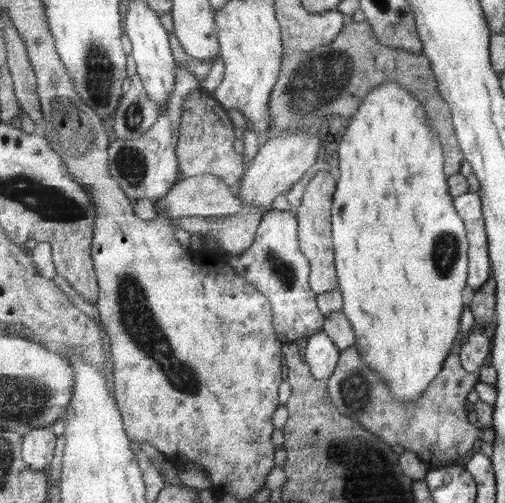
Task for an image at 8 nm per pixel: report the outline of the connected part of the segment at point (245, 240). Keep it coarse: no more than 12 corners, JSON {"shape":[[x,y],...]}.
{"shape":[[266,209],[224,217],[159,217],[192,234],[211,234],[229,254],[245,253],[256,240]]}

